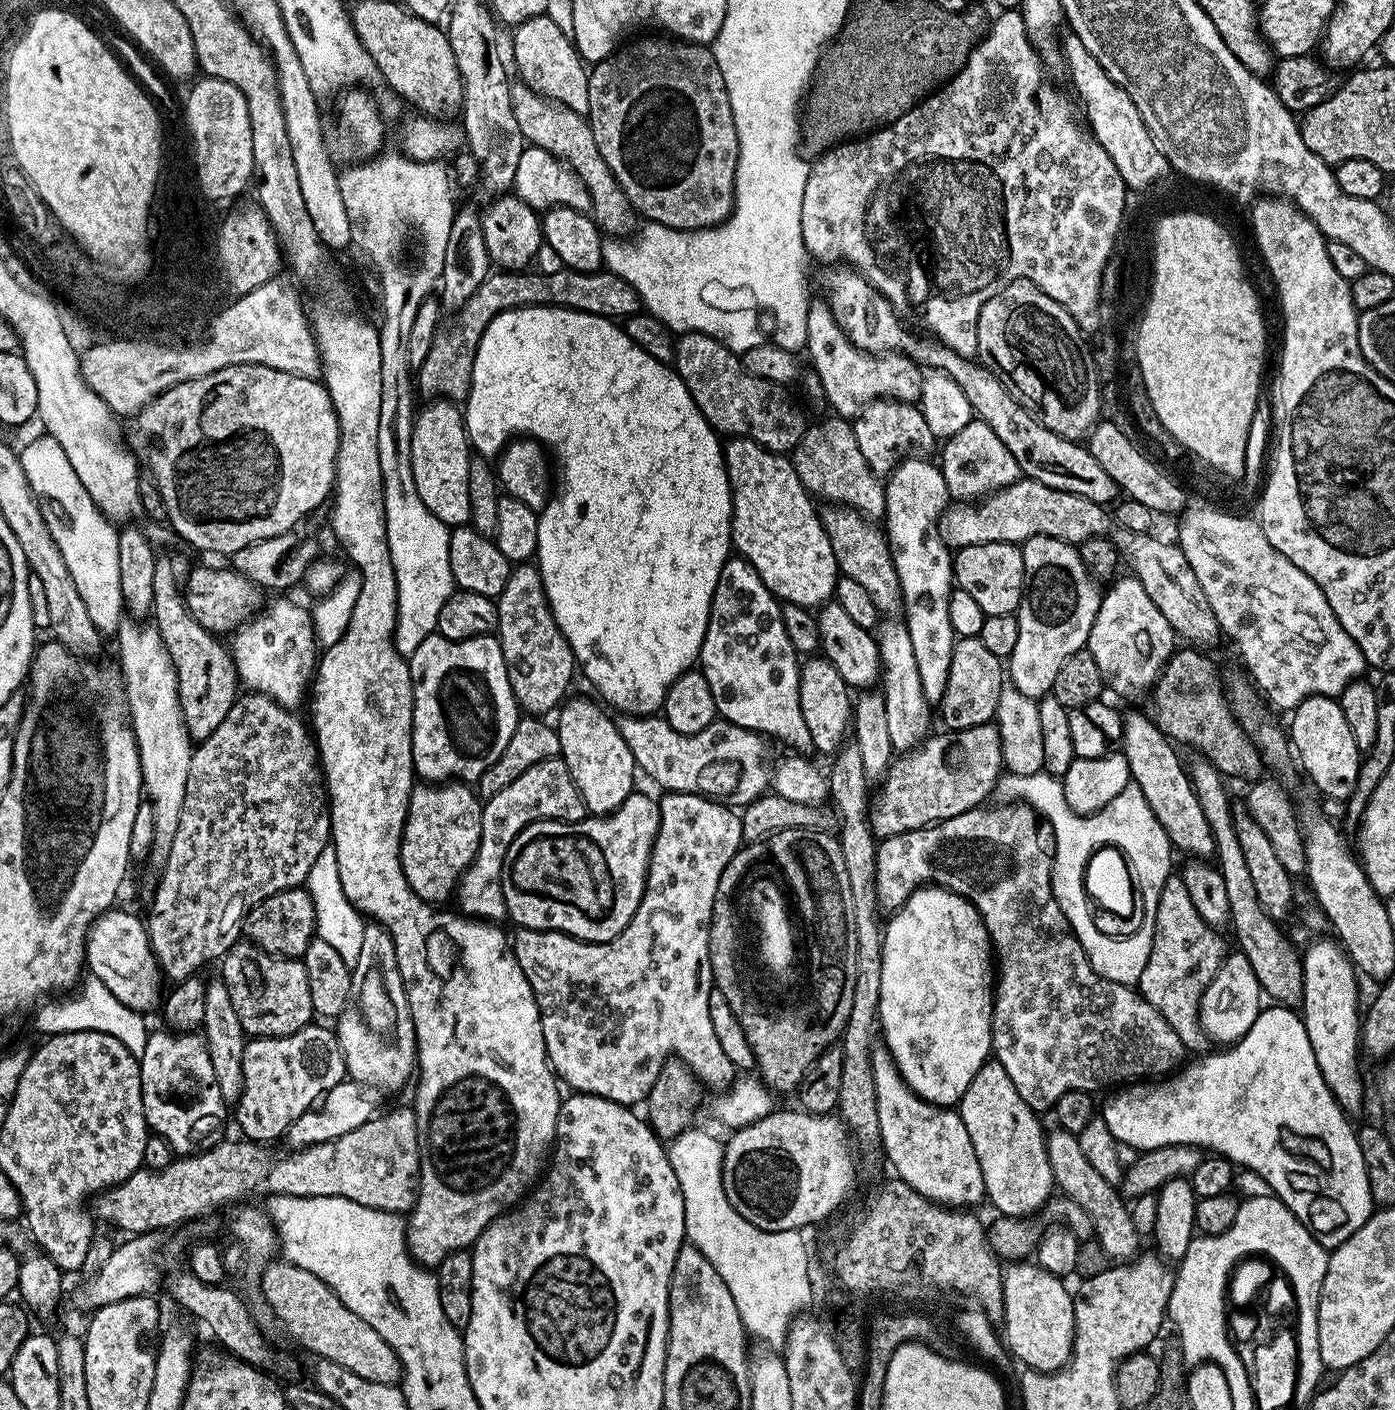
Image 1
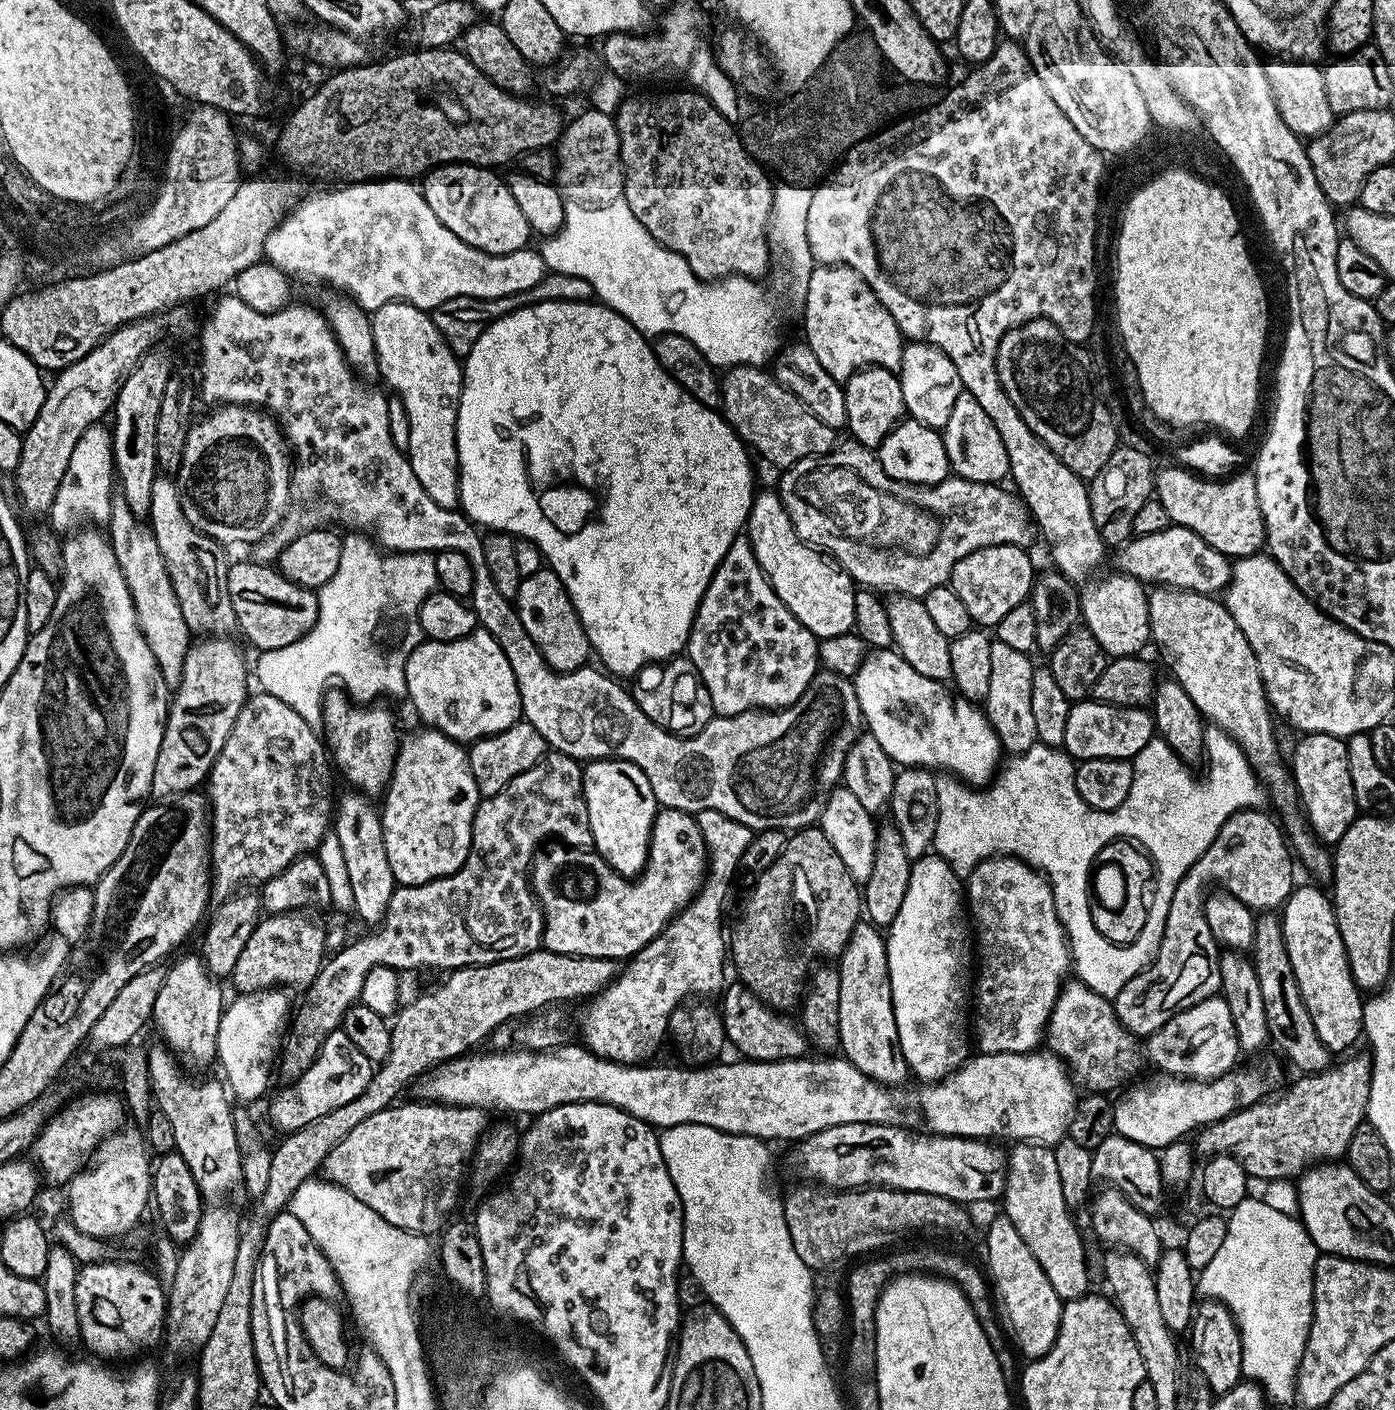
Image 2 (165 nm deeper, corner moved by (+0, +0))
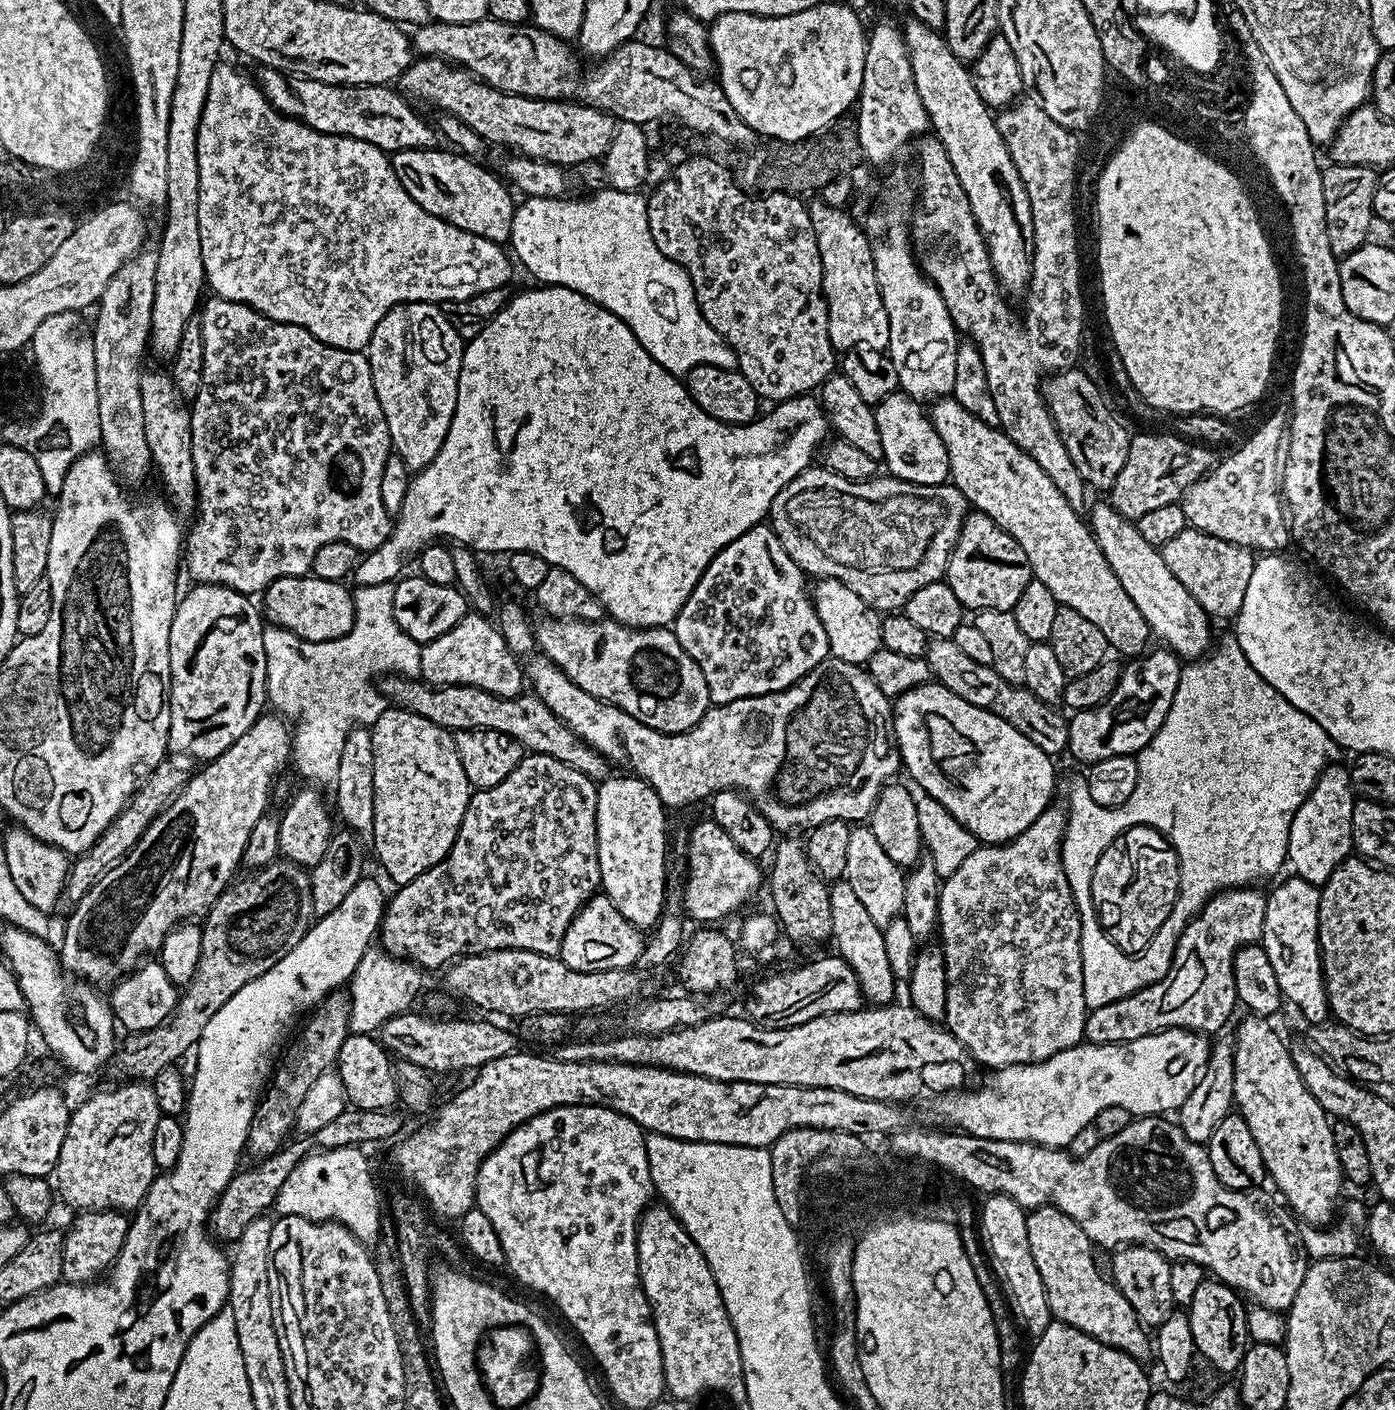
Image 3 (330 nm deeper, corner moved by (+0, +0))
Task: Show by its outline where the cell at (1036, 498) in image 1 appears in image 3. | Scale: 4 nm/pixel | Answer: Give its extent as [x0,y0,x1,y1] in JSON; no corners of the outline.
[770,466,969,614]

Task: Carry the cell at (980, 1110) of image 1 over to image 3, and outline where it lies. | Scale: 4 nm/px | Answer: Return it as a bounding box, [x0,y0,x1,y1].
[1026,1208,1150,1361]

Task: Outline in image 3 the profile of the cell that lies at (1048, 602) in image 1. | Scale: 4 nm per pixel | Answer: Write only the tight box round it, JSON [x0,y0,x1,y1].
[1162,526,1254,618]

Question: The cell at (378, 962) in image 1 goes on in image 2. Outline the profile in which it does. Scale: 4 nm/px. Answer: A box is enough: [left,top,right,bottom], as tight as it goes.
[332,790,396,927]

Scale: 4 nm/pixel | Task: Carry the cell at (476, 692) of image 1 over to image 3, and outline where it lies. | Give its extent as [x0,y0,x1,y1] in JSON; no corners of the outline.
[420,614,522,696]

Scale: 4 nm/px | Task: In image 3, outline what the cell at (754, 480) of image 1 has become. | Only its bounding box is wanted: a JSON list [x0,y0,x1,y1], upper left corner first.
[810,578,882,665]

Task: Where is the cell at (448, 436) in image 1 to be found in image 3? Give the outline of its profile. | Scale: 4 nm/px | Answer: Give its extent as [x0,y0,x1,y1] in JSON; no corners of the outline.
[366,304,466,474]

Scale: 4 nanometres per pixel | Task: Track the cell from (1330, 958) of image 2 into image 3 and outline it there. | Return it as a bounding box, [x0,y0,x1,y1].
[1262,874,1330,1025]

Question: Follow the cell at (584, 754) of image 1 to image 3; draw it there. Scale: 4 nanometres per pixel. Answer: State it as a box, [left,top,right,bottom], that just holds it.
[596,774,666,930]

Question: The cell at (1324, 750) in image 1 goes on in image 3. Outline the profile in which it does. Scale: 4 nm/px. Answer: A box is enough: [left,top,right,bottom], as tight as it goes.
[1287,763,1357,886]

